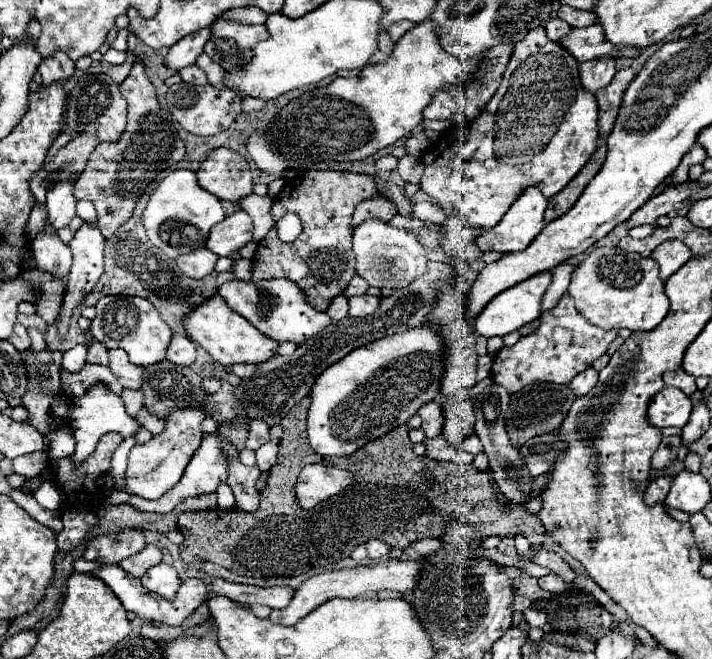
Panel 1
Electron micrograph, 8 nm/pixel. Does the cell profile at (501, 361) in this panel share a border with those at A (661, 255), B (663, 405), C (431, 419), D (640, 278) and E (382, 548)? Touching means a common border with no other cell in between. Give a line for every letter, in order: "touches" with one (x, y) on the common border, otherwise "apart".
A: apart
B: apart
C: apart
D: touches (585, 317)
E: apart

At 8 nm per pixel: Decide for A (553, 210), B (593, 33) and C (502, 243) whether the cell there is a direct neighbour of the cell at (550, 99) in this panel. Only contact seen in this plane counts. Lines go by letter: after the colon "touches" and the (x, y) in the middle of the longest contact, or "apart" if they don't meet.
A: touches (577, 173)
B: touches (568, 52)
C: touches (511, 206)

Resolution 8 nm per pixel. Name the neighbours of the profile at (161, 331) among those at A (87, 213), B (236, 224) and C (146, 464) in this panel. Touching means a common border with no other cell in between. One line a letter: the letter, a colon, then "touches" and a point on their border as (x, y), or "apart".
A: apart
B: apart
C: apart

